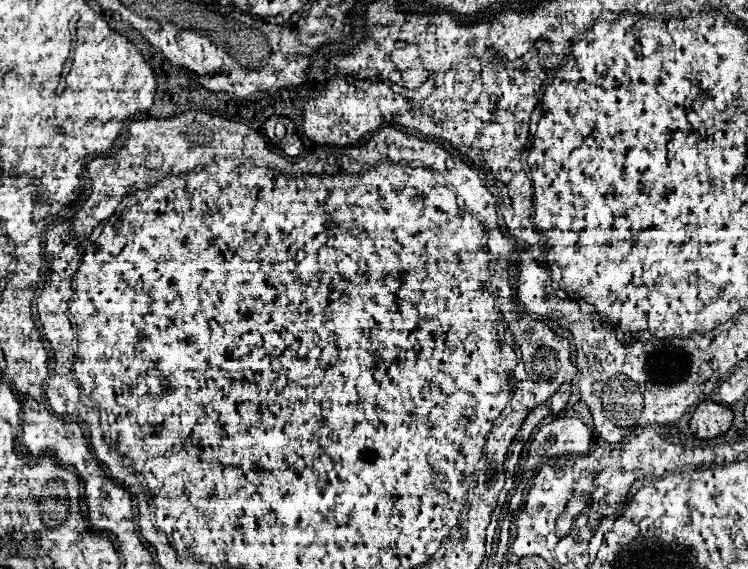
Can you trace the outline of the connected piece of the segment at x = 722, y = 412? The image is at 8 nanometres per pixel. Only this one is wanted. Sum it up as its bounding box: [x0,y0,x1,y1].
[690,402,732,438]

